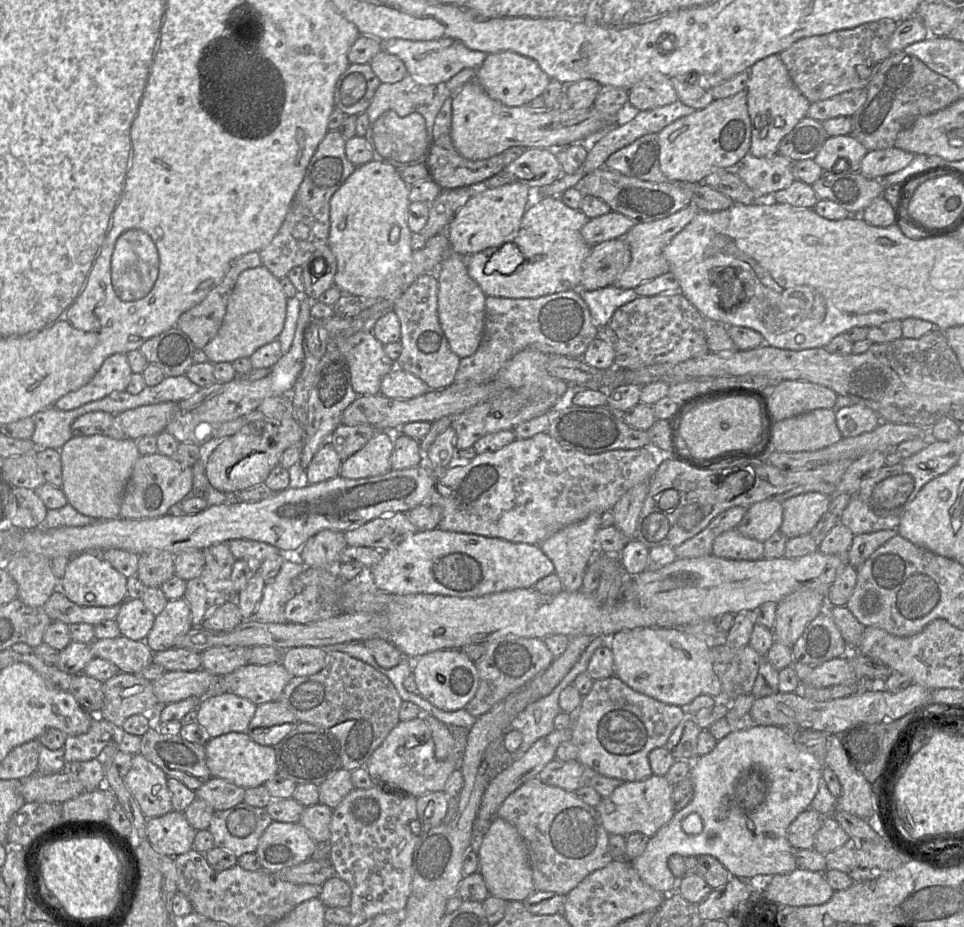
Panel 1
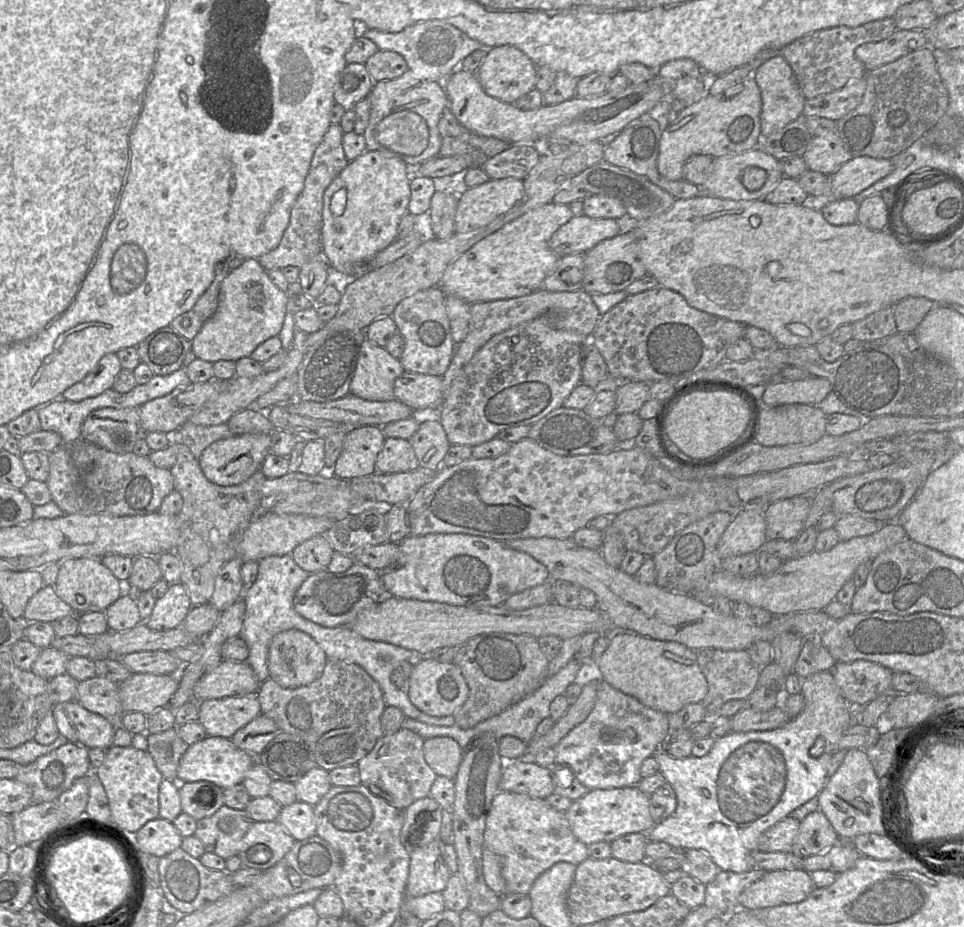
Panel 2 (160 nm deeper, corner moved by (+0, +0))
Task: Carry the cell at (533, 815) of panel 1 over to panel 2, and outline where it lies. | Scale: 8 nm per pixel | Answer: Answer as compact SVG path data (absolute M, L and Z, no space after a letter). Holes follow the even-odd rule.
M499 791L493 799L490 811L486 819L486 829L484 832L484 848L499 856L501 862L501 874L506 883L507 894L528 894L535 880L546 870L559 862L569 862L576 866L589 858L589 848L579 841L572 832L568 819L564 812L554 809L546 799L531 797L527 794Z

